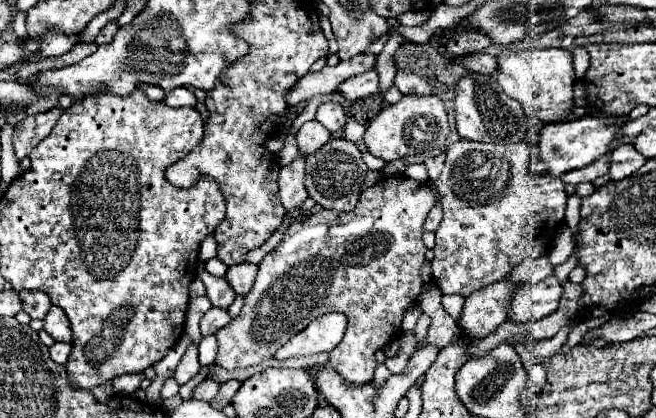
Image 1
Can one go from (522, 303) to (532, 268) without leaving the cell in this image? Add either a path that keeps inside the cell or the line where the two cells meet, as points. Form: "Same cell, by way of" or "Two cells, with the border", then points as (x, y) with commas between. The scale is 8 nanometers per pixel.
Two cells, with the border (517, 286), (523, 284), (536, 284), (541, 282), (541, 280), (546, 280), (549, 276), (553, 275)

